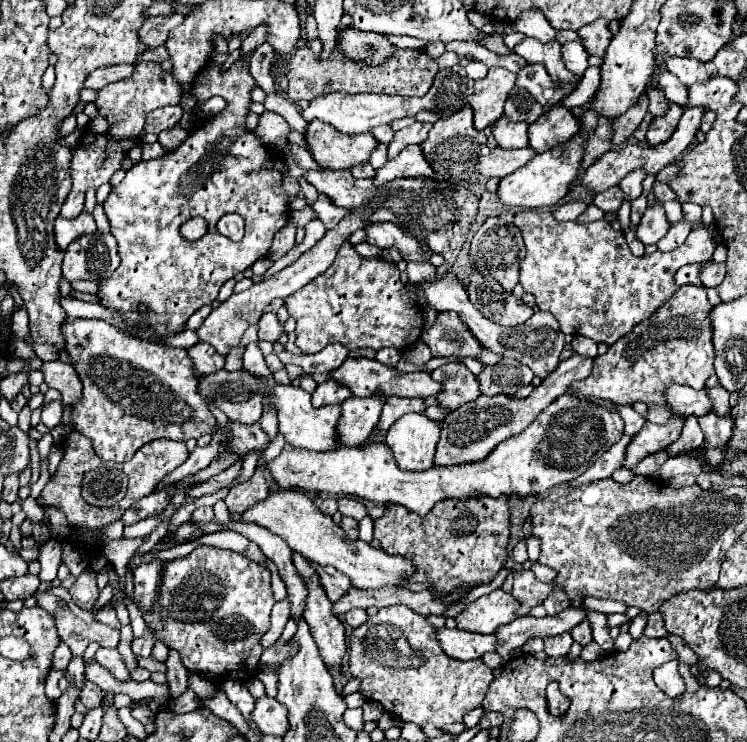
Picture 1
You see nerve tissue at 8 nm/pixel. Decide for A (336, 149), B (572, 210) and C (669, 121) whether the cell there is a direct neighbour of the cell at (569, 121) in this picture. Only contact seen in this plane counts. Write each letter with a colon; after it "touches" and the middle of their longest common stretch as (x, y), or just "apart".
A: apart
B: apart
C: apart

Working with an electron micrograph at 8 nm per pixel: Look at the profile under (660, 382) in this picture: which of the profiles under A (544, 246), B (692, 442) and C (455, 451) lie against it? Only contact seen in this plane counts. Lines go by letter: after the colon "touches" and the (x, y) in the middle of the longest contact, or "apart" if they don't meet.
A: touches (644, 320)
B: apart
C: touches (582, 378)

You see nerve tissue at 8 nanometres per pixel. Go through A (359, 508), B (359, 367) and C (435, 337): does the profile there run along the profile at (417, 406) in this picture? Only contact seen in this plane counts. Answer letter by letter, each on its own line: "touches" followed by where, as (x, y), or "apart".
A: apart
B: touches (405, 397)
C: apart

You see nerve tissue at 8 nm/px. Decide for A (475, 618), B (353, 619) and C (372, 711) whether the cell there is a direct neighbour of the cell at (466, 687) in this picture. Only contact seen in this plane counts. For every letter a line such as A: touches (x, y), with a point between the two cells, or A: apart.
A: apart
B: touches (362, 624)
C: touches (377, 702)

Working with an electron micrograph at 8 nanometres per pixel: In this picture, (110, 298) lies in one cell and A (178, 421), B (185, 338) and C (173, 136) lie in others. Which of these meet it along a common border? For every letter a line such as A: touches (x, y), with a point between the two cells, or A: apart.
A: touches (129, 333)
B: touches (173, 335)
C: touches (180, 144)

